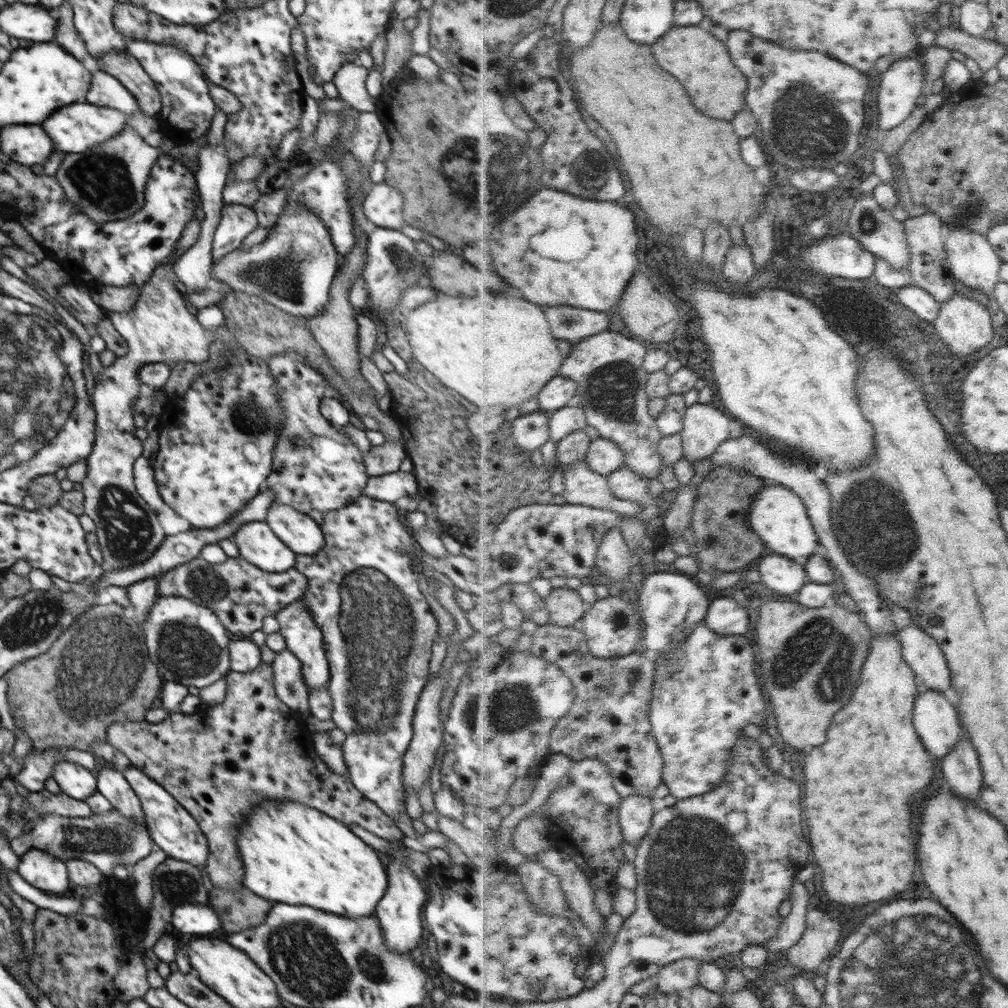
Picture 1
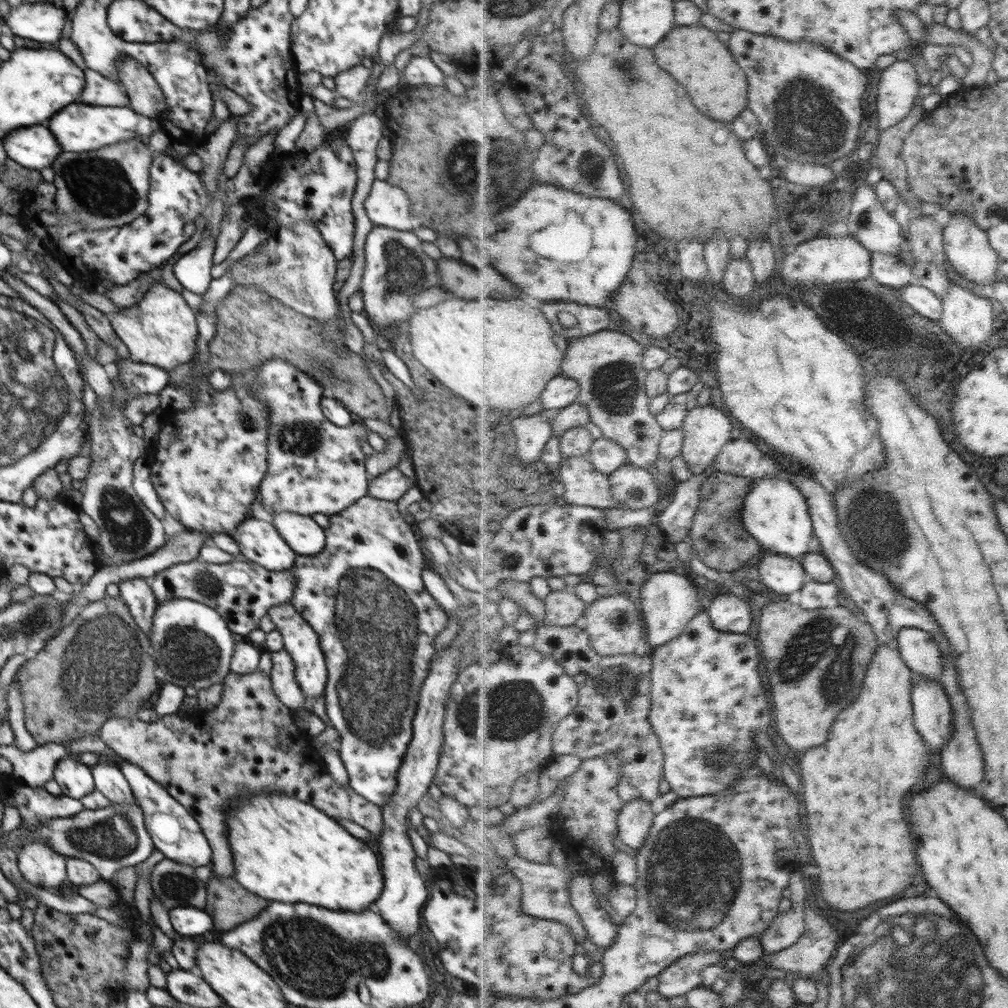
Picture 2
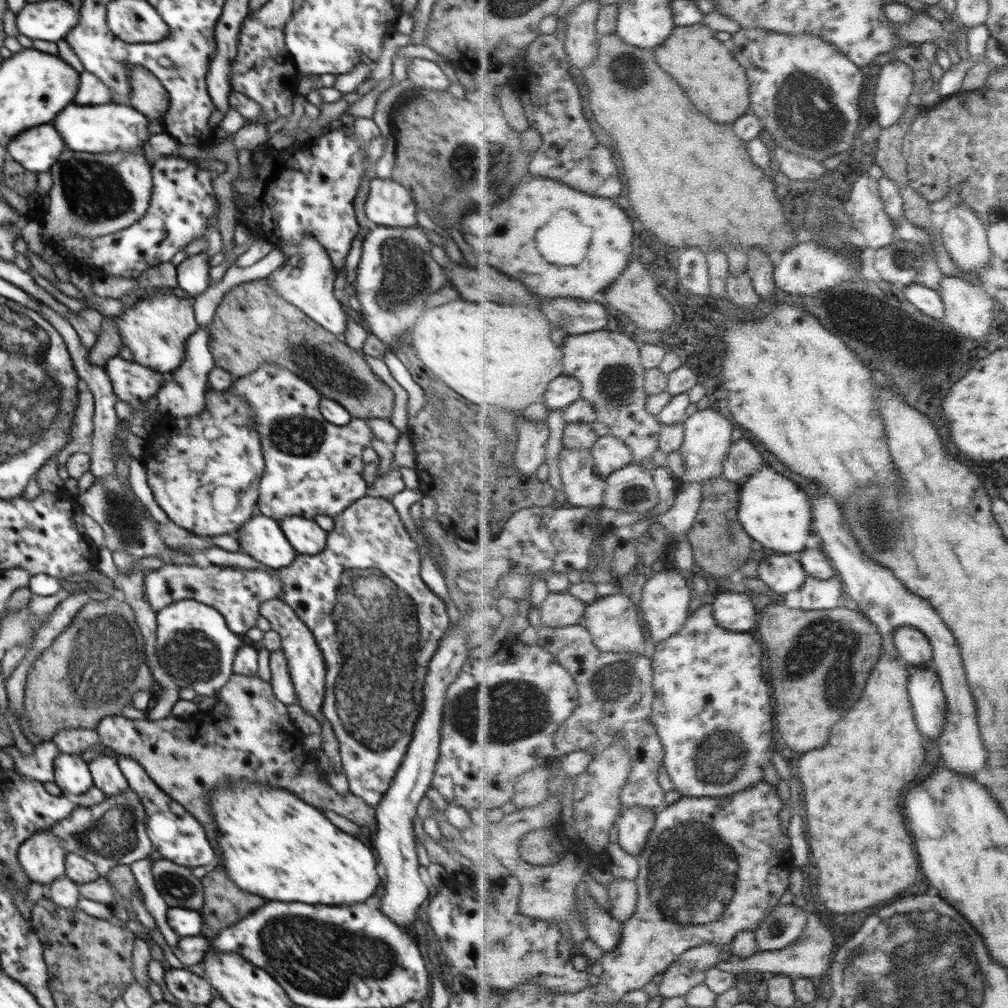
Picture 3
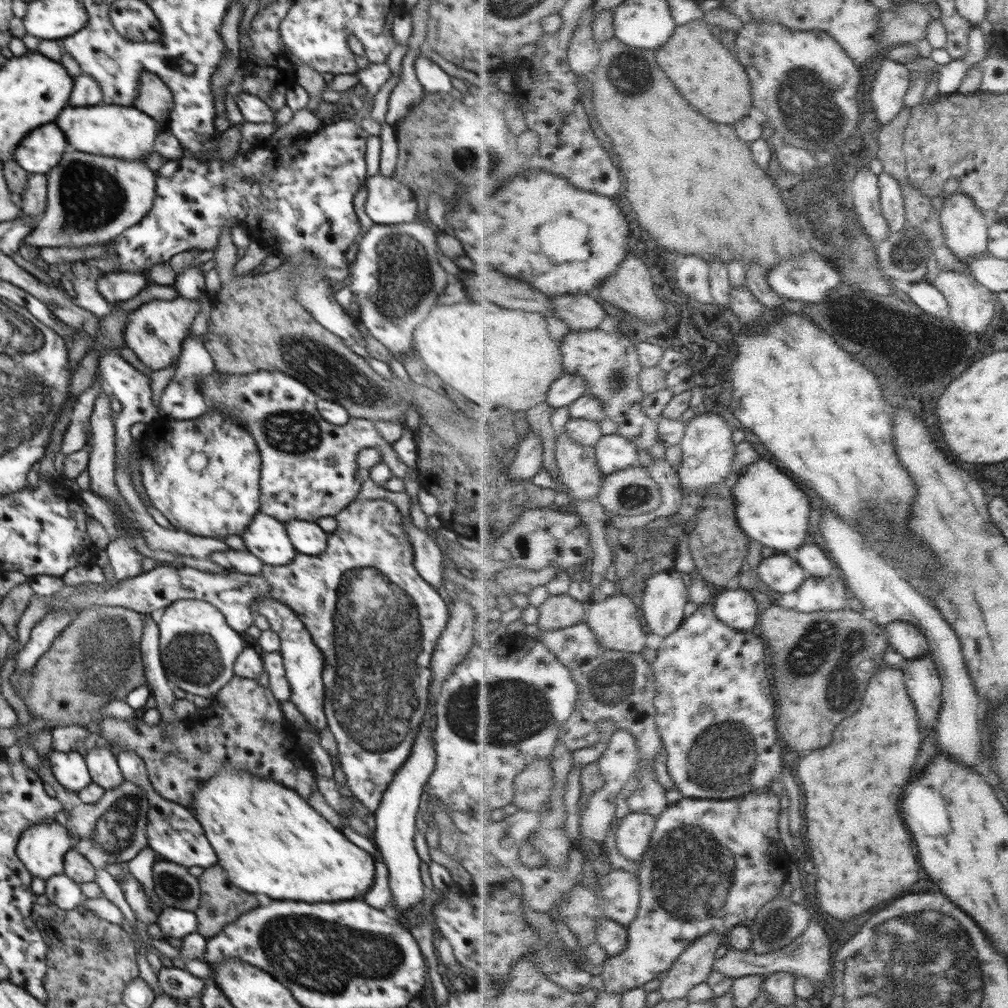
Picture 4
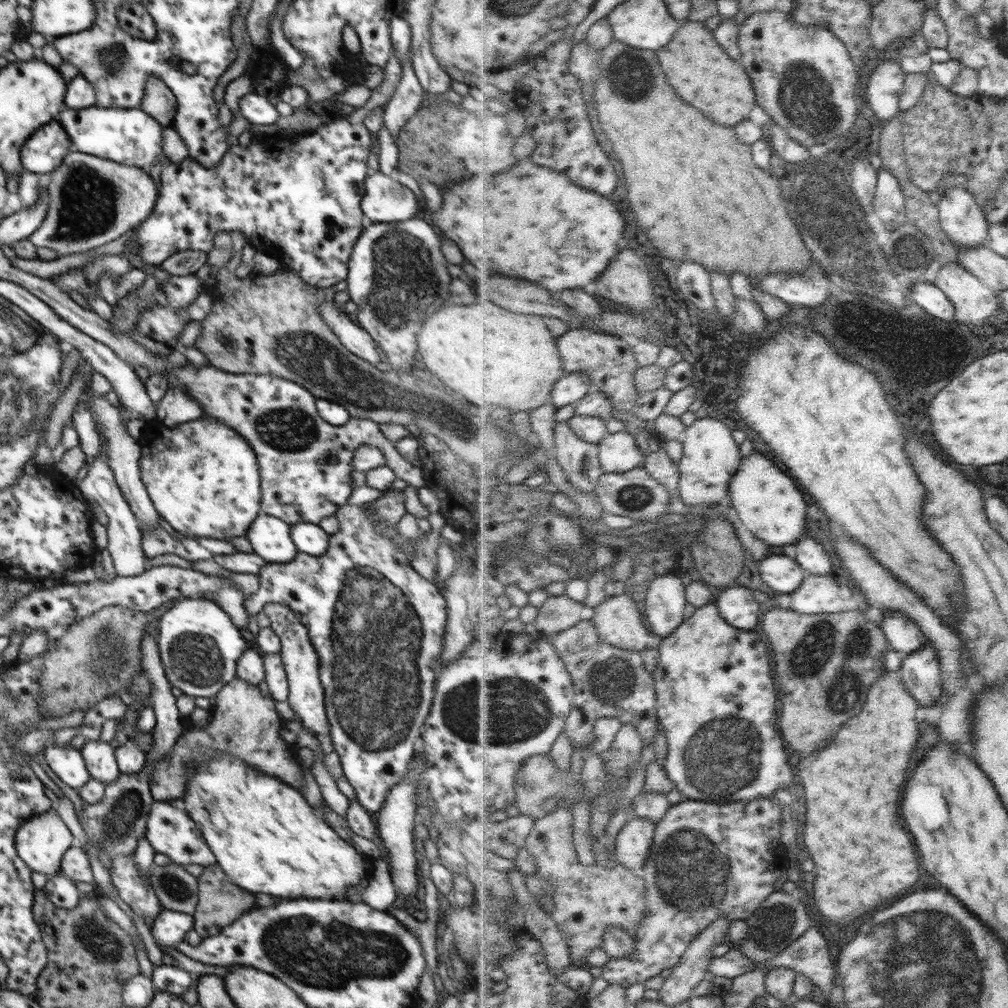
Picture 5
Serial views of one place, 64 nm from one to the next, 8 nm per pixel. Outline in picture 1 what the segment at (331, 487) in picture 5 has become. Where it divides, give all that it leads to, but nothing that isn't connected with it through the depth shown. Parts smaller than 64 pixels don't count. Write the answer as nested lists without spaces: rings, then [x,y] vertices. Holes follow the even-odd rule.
[[[294,352],[272,358],[268,368],[274,376],[277,398],[286,417],[278,429],[272,453],[272,471],[265,482],[265,487],[274,492],[272,504],[292,506],[294,510],[308,514],[310,510],[323,513],[338,510],[354,502],[358,496],[364,495],[368,478],[366,467],[362,452],[348,434],[336,430],[319,410],[323,393],[328,388],[326,378]]]

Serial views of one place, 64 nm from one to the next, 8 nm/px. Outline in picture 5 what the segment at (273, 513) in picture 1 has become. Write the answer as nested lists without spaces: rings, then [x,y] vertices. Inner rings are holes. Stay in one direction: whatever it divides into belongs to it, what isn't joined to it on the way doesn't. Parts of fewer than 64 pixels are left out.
[[[296,522],[290,525],[292,541],[298,552],[310,556],[320,556],[329,548],[329,534],[318,524],[312,522]]]

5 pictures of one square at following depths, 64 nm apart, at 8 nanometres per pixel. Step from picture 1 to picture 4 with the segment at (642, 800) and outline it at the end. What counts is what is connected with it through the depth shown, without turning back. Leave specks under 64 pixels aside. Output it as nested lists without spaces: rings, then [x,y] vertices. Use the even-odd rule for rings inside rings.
[[[632,812],[622,822],[617,833],[622,854],[642,863],[656,832],[658,818],[649,813]]]

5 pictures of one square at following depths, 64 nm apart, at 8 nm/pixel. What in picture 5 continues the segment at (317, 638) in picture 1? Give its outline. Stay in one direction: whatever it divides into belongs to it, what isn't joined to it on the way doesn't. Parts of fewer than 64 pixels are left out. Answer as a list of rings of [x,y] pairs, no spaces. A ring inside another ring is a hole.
[[[268,602],[262,612],[268,615],[271,625],[269,626],[281,640],[281,661],[287,674],[289,684],[288,704],[295,714],[295,718],[302,722],[302,726],[312,732],[318,738],[320,745],[320,754],[322,754],[322,762],[326,766],[326,770],[330,776],[337,781],[343,776],[343,769],[339,760],[339,755],[335,752],[330,736],[330,723],[327,719],[325,709],[325,692],[320,682],[320,660],[318,654],[310,642],[308,629],[302,624],[298,614],[290,607]]]

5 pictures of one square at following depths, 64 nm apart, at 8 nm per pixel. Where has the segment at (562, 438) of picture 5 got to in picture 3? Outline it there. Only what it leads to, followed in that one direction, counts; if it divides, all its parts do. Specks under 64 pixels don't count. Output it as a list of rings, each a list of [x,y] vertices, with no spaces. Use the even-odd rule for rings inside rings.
[[[564,444],[559,466],[570,505],[605,506],[608,476],[601,474],[592,449],[570,449]]]

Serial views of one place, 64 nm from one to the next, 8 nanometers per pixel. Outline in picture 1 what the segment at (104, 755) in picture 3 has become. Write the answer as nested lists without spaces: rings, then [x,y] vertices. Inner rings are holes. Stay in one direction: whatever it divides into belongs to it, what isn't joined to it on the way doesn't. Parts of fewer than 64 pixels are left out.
[[[110,766],[102,767],[95,776],[97,791],[111,802],[113,809],[139,824],[146,825],[141,802],[122,773]]]

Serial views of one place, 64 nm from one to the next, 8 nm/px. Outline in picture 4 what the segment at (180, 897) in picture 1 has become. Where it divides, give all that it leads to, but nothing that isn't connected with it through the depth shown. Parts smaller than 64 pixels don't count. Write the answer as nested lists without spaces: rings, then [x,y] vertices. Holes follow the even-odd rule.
[[[162,860],[153,864],[154,892],[163,905],[194,912],[200,904],[198,878],[190,875],[188,867]]]

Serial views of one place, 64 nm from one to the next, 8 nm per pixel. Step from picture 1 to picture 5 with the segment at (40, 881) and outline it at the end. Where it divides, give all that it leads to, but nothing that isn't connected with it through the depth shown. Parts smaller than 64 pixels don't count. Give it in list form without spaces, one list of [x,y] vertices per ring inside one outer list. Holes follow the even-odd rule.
[[[53,809],[26,818],[16,829],[15,847],[18,856],[26,862],[31,871],[44,873],[49,877],[60,873],[62,857],[66,850],[74,846],[75,843],[76,838],[70,833],[57,810]]]

